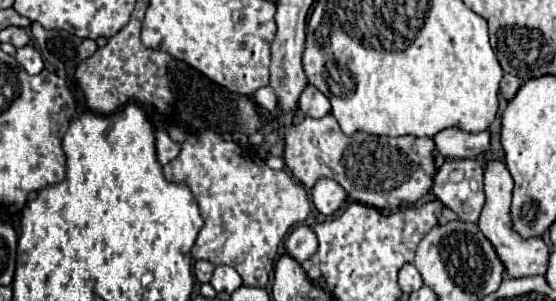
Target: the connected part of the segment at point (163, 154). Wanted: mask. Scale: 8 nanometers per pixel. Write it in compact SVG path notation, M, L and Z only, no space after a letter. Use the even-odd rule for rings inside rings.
M155 131L155 149L157 149L157 161L161 165L173 161L179 153L179 145L173 143L165 131Z

